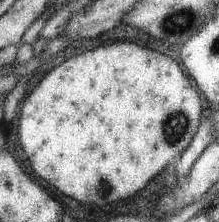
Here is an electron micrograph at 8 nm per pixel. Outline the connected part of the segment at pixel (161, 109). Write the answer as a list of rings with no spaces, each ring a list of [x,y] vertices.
[[[114,41],[111,44],[104,42],[102,46],[68,58],[52,68],[38,82],[38,86],[28,96],[22,98],[20,114],[18,114],[18,142],[20,142],[20,148],[30,162],[30,168],[38,178],[42,178],[52,188],[56,188],[58,192],[70,196],[78,202],[102,206],[102,204],[110,204],[118,198],[124,199],[128,196],[134,196],[134,192],[144,188],[166,166],[166,162],[172,156],[183,152],[195,136],[194,132],[196,132],[196,124],[200,120],[200,112],[202,112],[200,110],[200,96],[198,96],[196,88],[188,82],[188,78],[182,76],[182,68],[174,60],[170,60],[170,57],[128,41]]]

